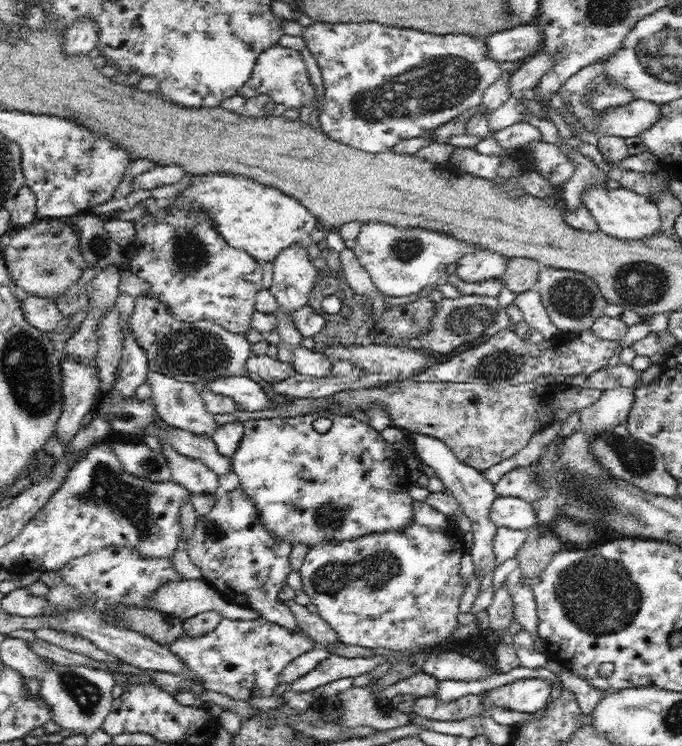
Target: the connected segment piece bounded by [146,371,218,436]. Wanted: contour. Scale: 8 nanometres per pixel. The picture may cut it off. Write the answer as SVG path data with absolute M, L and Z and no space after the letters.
M156 371L147 373L146 382L152 390L154 408L170 425L211 436L218 424L200 400L197 385Z

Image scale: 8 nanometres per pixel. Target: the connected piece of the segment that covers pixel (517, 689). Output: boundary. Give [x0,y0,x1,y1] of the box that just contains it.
[483,678,554,713]

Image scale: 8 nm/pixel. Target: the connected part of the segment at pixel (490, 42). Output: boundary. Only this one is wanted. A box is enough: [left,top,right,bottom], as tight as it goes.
[483,25,543,63]

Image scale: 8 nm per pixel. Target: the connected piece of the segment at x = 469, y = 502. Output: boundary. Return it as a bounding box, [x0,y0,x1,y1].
[408,433,499,574]

